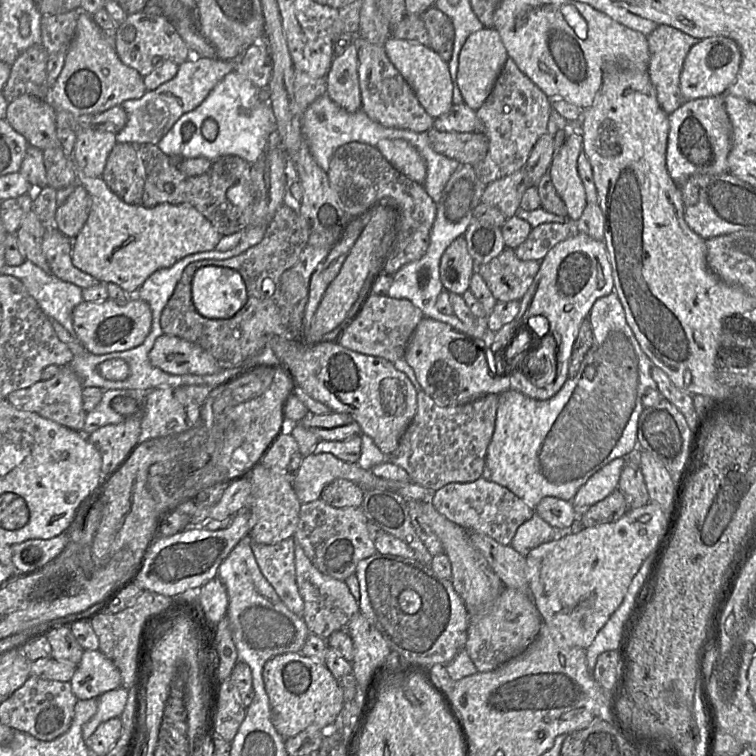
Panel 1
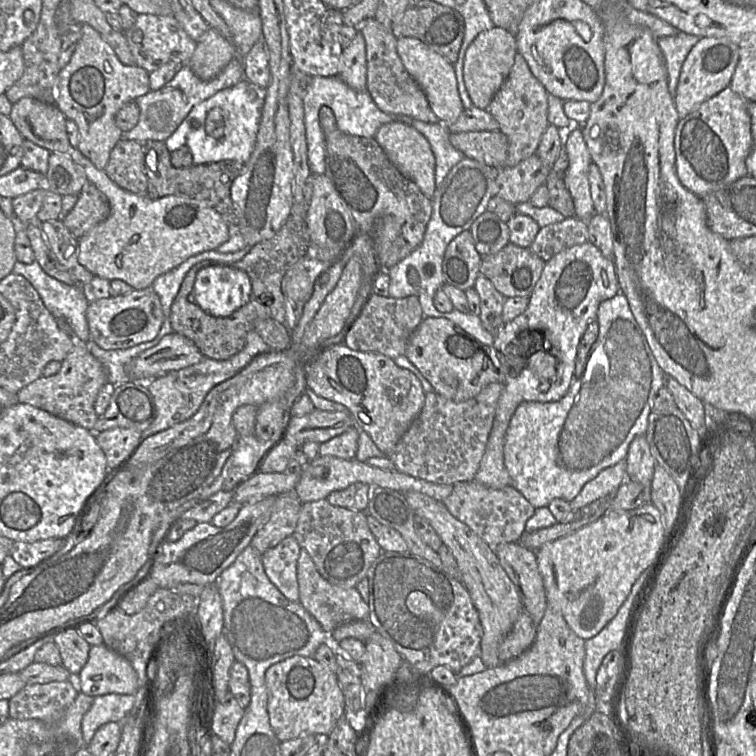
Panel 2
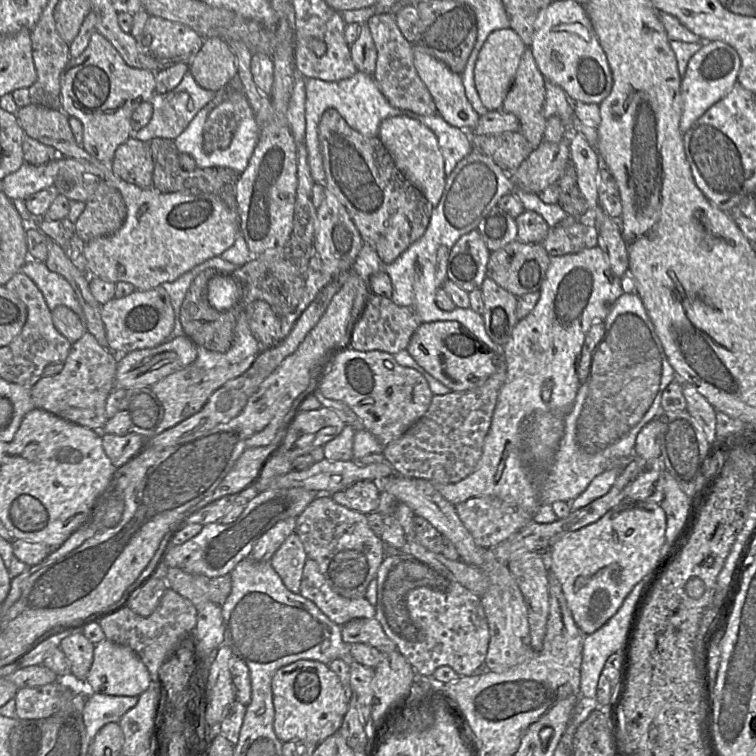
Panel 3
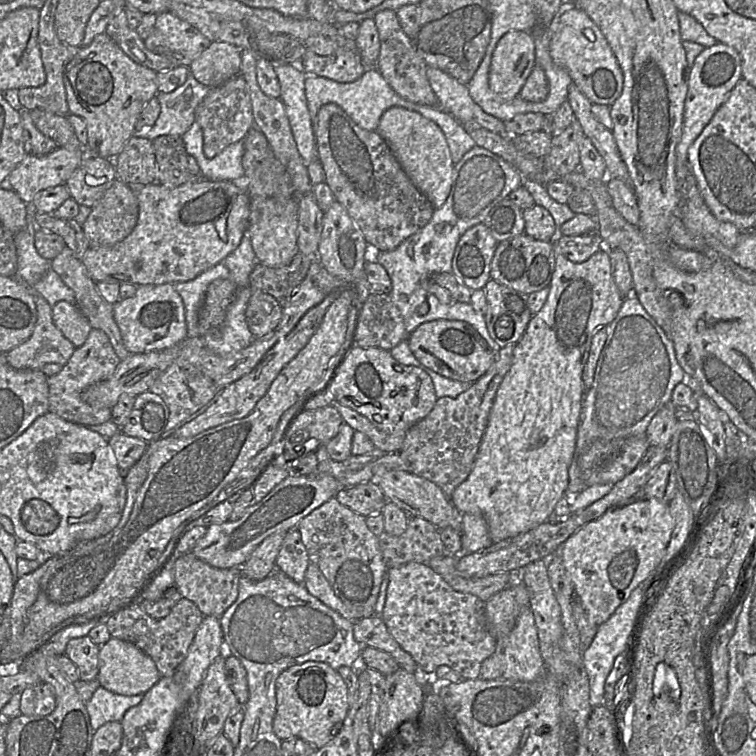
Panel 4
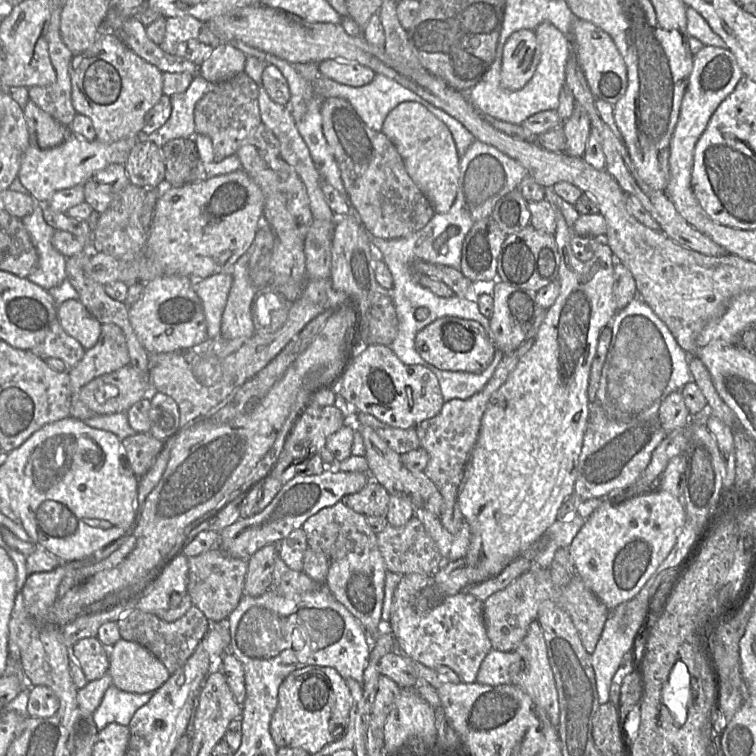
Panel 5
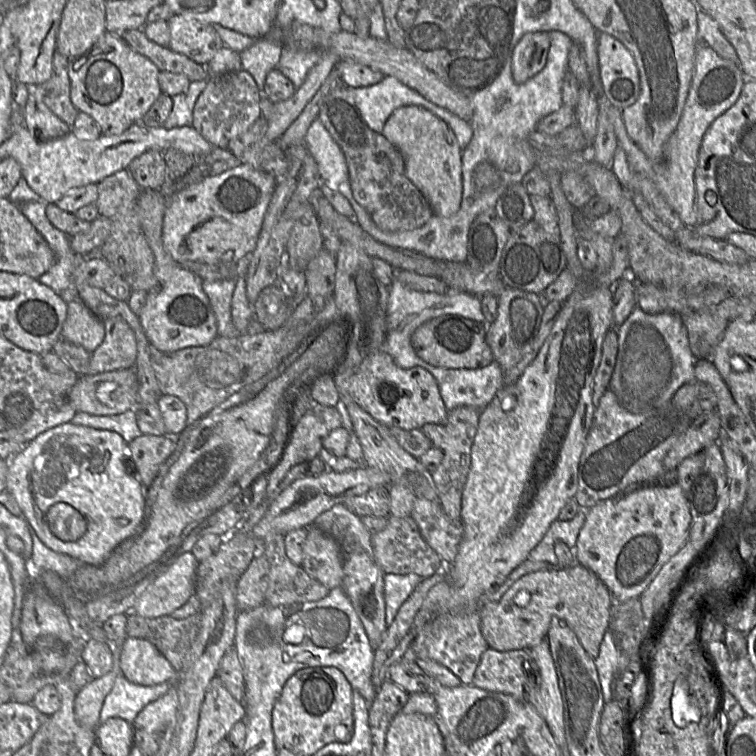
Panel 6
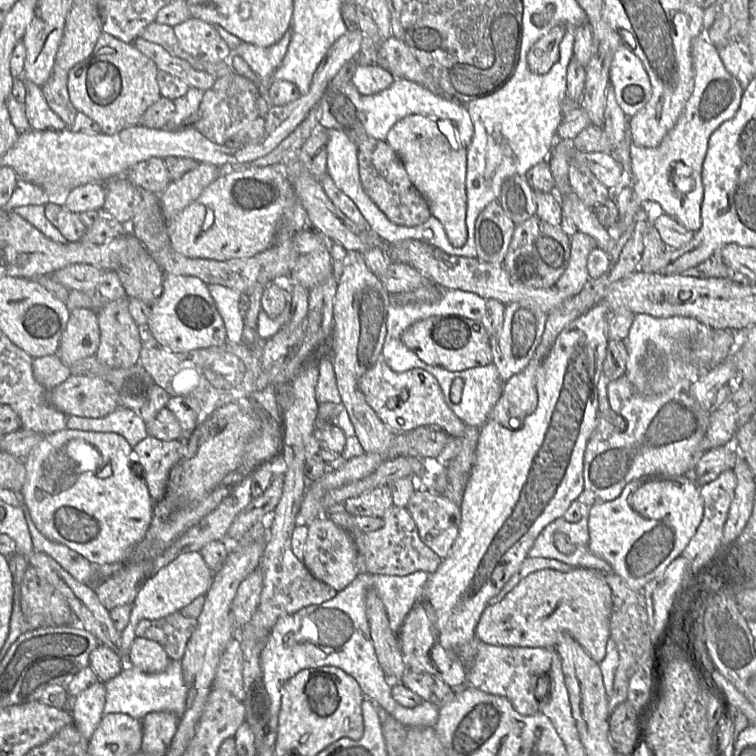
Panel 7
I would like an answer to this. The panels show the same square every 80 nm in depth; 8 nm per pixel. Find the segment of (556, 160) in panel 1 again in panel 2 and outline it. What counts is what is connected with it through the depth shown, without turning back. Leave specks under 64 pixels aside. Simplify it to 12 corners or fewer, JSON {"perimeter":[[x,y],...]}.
{"perimeter":[[582,130],[565,132],[564,182],[575,217],[595,212],[588,180],[592,159]]}

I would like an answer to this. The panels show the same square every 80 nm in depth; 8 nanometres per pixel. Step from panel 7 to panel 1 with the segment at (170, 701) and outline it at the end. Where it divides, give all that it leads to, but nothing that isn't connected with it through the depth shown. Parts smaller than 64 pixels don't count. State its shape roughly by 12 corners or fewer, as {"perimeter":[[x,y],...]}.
{"perimeter":[[122,686],[97,698],[96,713],[82,727],[87,742],[101,723],[121,716],[128,689]]}

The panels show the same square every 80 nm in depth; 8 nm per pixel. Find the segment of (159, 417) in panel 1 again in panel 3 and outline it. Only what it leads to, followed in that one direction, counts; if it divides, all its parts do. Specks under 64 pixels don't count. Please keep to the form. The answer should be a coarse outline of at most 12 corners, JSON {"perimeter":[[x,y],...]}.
{"perimeter":[[190,364],[150,389],[164,409],[158,435],[198,413],[213,392],[246,372]]}

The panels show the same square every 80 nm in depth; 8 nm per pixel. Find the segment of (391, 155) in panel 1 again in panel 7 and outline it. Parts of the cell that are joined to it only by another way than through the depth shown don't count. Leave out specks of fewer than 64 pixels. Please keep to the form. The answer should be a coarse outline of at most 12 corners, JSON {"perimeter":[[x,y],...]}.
{"perimeter":[[411,114],[386,141],[443,225],[468,237],[467,148],[449,120]]}

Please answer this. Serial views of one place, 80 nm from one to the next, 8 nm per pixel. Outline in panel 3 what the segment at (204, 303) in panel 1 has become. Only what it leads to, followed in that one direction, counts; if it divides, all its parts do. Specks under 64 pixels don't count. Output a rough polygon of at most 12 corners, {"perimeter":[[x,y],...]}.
{"perimeter":[[220,273],[207,284],[218,311],[239,305],[242,287]]}

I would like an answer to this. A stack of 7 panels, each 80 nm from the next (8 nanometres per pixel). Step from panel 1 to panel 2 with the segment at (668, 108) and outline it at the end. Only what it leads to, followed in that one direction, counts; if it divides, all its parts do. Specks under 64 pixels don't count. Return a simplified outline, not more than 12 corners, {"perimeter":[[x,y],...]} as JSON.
{"perimeter":[[684,32],[657,38],[674,98],[683,63],[699,39]]}

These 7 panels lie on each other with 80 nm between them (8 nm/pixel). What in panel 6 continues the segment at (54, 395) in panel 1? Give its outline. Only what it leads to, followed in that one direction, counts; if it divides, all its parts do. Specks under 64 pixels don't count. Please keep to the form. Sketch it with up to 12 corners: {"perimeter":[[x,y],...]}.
{"perimeter":[[121,317],[103,320],[104,338],[87,375],[134,368],[133,330]]}

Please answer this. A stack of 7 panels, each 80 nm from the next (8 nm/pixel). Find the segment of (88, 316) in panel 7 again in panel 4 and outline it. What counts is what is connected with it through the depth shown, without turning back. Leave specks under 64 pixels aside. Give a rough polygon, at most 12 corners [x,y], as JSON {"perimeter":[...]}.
{"perimeter":[[77,305],[52,308],[57,329],[77,348],[92,330]]}

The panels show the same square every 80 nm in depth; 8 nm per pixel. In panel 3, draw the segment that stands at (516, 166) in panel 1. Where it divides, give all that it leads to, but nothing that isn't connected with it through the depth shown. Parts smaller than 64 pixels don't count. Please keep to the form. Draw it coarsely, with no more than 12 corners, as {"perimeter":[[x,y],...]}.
{"perimeter":[[527,48],[500,110],[543,142],[545,78]]}

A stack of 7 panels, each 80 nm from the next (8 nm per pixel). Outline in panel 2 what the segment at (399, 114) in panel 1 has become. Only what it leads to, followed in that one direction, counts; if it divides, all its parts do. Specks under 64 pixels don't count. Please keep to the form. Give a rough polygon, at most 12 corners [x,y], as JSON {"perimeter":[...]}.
{"perimeter":[[371,18],[366,91],[387,114],[439,122],[397,53],[398,38]]}

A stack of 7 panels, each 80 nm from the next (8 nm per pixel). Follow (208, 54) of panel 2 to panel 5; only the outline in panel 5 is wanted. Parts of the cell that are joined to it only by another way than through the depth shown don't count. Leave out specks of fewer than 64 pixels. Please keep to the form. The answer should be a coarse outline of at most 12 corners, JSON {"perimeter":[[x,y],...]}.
{"perimeter":[[221,42],[198,66],[216,84],[244,71],[246,55]]}

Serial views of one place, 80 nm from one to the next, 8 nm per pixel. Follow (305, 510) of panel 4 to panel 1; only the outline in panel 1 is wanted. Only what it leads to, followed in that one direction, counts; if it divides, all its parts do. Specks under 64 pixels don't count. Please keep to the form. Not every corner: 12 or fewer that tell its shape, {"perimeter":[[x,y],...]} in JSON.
{"perimeter":[[250,507],[229,527],[156,536],[136,585],[176,598],[218,575],[250,533]]}

